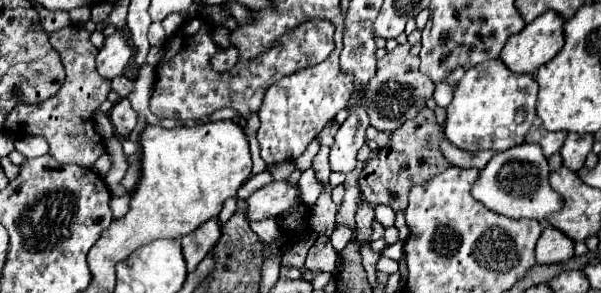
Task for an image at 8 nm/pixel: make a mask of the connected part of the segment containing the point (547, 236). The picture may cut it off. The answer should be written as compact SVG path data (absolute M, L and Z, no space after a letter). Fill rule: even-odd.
M547 226L537 242L535 248L537 264L559 264L573 258L573 240L569 240L563 232L553 230L553 226Z

